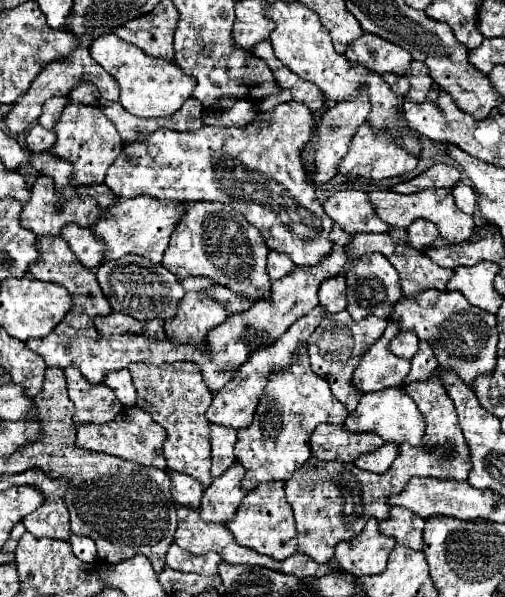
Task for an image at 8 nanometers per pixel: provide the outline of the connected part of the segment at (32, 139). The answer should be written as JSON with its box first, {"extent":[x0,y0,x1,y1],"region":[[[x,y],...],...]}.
{"extent":[26,125,54,153],"region":[[[34,125],[28,135],[26,135],[26,147],[34,153],[40,153],[40,151],[48,151],[50,147],[54,147],[54,131],[48,131],[40,125]]]}

